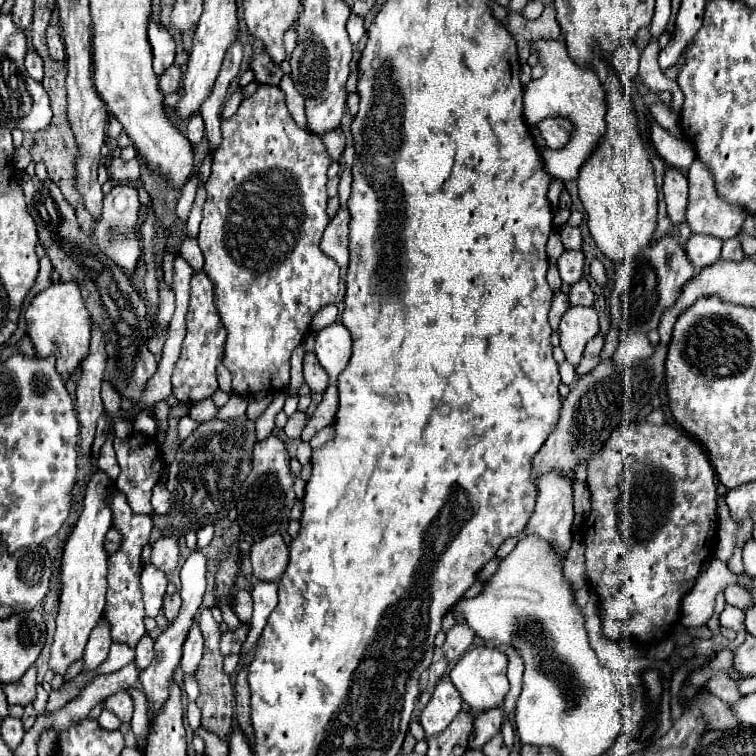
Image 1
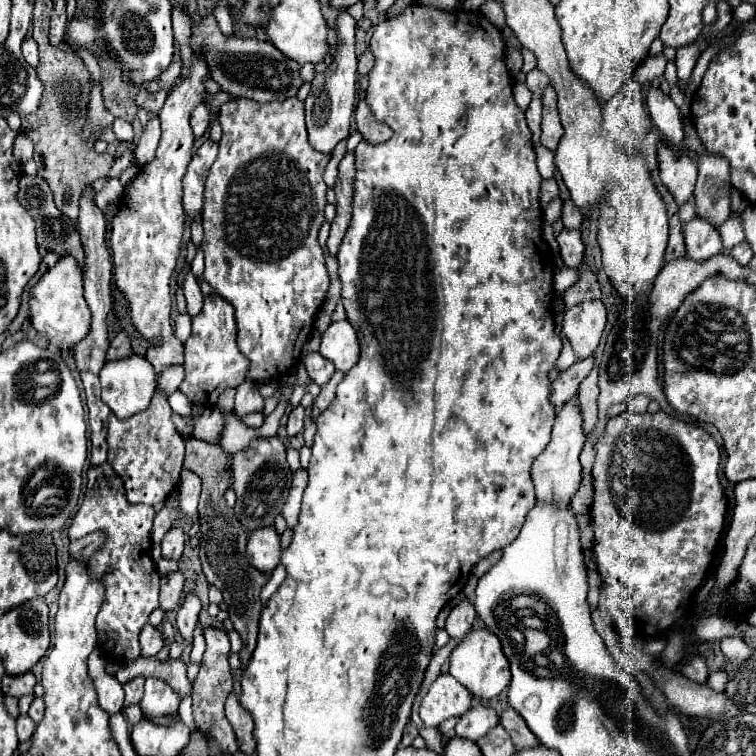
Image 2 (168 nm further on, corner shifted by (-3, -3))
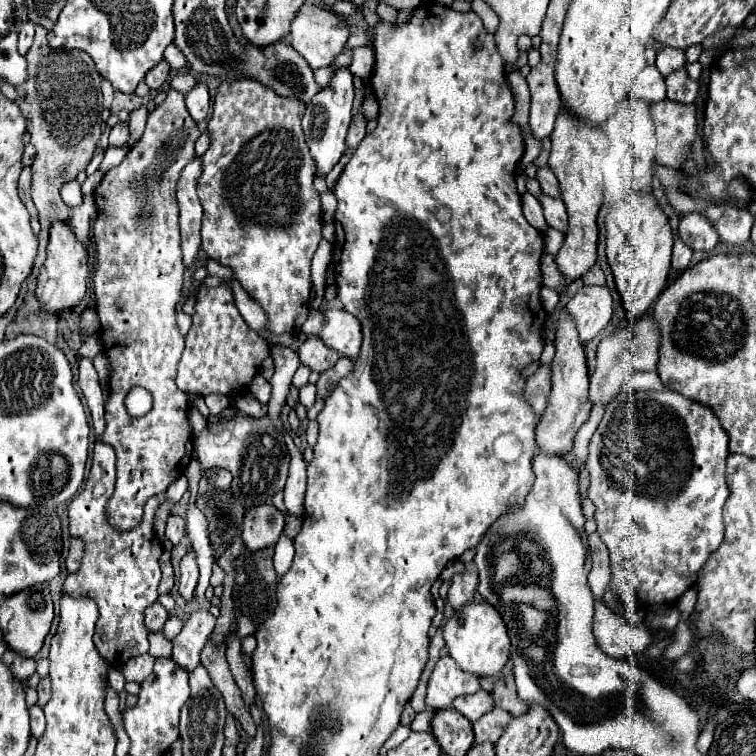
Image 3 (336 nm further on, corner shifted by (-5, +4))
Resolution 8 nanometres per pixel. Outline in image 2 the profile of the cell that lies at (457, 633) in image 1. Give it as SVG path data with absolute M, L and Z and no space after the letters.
M464 600L462 604L458 604L456 608L452 608L448 620L446 620L446 632L450 634L450 638L454 638L456 642L462 642L466 638L466 632L472 630L476 620L476 612L472 602Z

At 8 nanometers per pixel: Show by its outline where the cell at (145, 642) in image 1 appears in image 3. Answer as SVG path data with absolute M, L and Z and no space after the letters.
M158 601L154 605L150 605L144 613L144 623L146 623L148 631L162 631L166 619L168 619L168 613Z

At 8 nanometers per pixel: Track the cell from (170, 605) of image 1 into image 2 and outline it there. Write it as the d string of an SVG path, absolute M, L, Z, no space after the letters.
M180 572L164 576L160 582L160 608L164 612L178 608L182 594L184 594L184 576Z

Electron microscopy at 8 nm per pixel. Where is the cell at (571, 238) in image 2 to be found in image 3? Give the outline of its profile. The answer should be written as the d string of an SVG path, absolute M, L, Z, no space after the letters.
M542 193L538 197L542 209L544 209L544 217L546 217L546 223L558 231L566 231L568 227L568 215L566 215L566 209L564 209L564 203L560 199L554 199L554 197L548 197L546 193Z

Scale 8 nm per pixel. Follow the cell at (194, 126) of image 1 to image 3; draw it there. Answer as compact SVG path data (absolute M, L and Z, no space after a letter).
M198 81L188 93L186 93L186 107L192 115L192 119L196 123L202 123L208 117L208 109L210 109L210 93L206 83Z

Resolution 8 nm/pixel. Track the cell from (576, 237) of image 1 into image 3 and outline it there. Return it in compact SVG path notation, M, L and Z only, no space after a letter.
M538 167L536 179L538 179L538 183L540 183L540 187L542 187L544 193L548 193L548 195L552 195L552 197L560 197L558 183L556 183L556 177L554 177L554 173L550 171L550 167Z

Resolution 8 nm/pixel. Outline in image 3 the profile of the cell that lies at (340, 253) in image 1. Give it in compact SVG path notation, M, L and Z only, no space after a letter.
M360 109L360 113L356 113L356 115L352 117L352 123L350 123L350 131L348 131L348 139L346 139L346 145L348 145L350 149L358 147L358 143L364 139L364 135L366 135L366 123L368 123L368 121L366 121L362 109Z

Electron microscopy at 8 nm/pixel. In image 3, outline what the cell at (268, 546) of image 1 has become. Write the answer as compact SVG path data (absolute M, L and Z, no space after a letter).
M254 505L248 509L240 523L242 541L250 551L276 545L284 529L284 515L274 505Z

